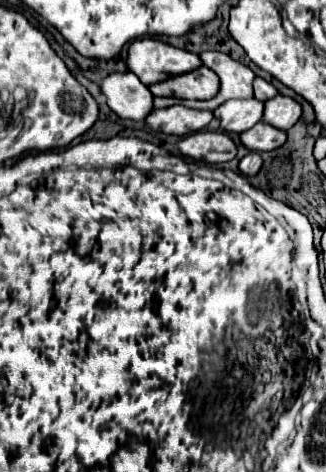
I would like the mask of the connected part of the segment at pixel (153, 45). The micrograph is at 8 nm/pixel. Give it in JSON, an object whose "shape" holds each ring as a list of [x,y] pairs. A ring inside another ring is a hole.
{"shape":[[[139,38],[129,46],[127,68],[149,86],[163,82],[175,74],[185,74],[201,66],[201,58],[193,52],[175,48],[157,38]]]}

